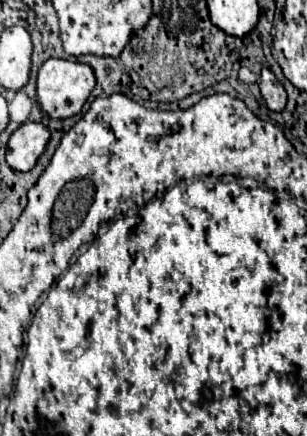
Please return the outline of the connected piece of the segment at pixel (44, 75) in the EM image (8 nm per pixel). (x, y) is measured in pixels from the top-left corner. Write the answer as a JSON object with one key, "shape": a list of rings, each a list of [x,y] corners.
{"shape":[[[50,58],[38,70],[38,102],[42,110],[50,114],[52,118],[68,118],[78,114],[84,102],[88,100],[88,96],[92,94],[94,86],[96,86],[96,76],[88,64],[62,60],[62,58]]]}

